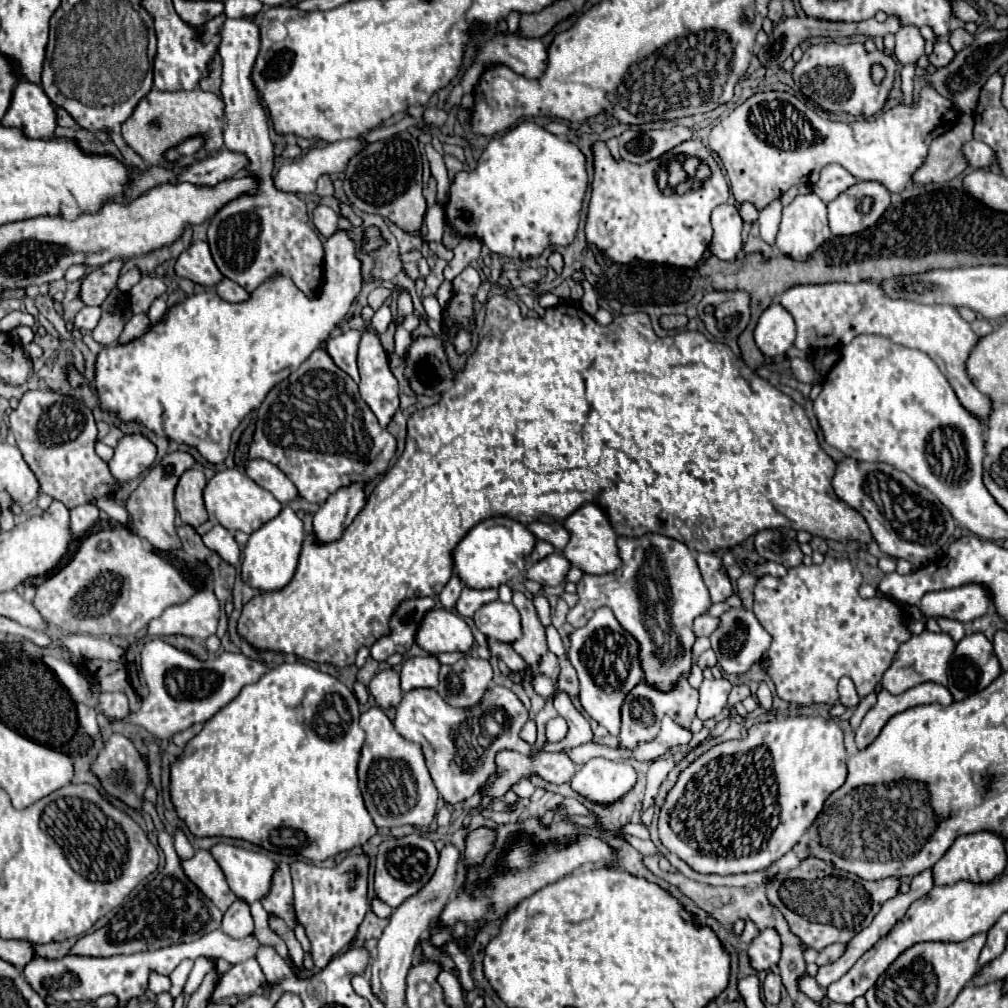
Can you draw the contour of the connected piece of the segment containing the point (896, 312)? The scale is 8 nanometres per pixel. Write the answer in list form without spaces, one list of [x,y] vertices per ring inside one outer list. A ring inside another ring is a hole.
[[[832,282],[818,286],[794,286],[780,294],[778,304],[788,310],[796,322],[796,348],[810,354],[818,348],[836,348],[848,344],[858,334],[880,334],[886,338],[894,338],[904,346],[922,350],[934,358],[942,374],[952,384],[960,404],[976,416],[980,422],[992,412],[990,396],[978,392],[978,388],[970,382],[966,374],[966,360],[974,346],[978,344],[978,336],[972,332],[970,324],[958,314],[952,306],[924,306],[916,302],[894,302],[886,298],[876,282]]]

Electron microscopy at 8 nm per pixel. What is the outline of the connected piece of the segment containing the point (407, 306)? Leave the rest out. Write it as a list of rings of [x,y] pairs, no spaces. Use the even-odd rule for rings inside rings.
[[[398,286],[396,290],[398,290],[398,298],[396,298],[396,304],[398,304],[398,316],[396,316],[396,324],[400,324],[402,316],[412,314],[412,296],[410,296],[410,292],[408,292],[406,288],[402,288],[402,286]]]

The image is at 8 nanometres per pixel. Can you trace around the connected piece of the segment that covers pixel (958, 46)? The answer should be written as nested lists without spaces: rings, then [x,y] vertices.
[[[958,28],[958,30],[954,30],[954,32],[950,34],[950,46],[954,48],[954,52],[960,52],[960,50],[964,50],[966,46],[970,46],[972,40],[974,40],[974,36],[970,36],[964,28]]]

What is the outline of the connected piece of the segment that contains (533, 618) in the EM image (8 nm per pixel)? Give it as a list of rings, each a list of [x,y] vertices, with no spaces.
[[[514,592],[512,604],[518,608],[518,612],[522,616],[522,630],[524,630],[524,636],[518,642],[514,642],[512,646],[528,664],[538,666],[540,658],[548,652],[544,626],[538,620],[532,600],[528,600],[522,592]]]

